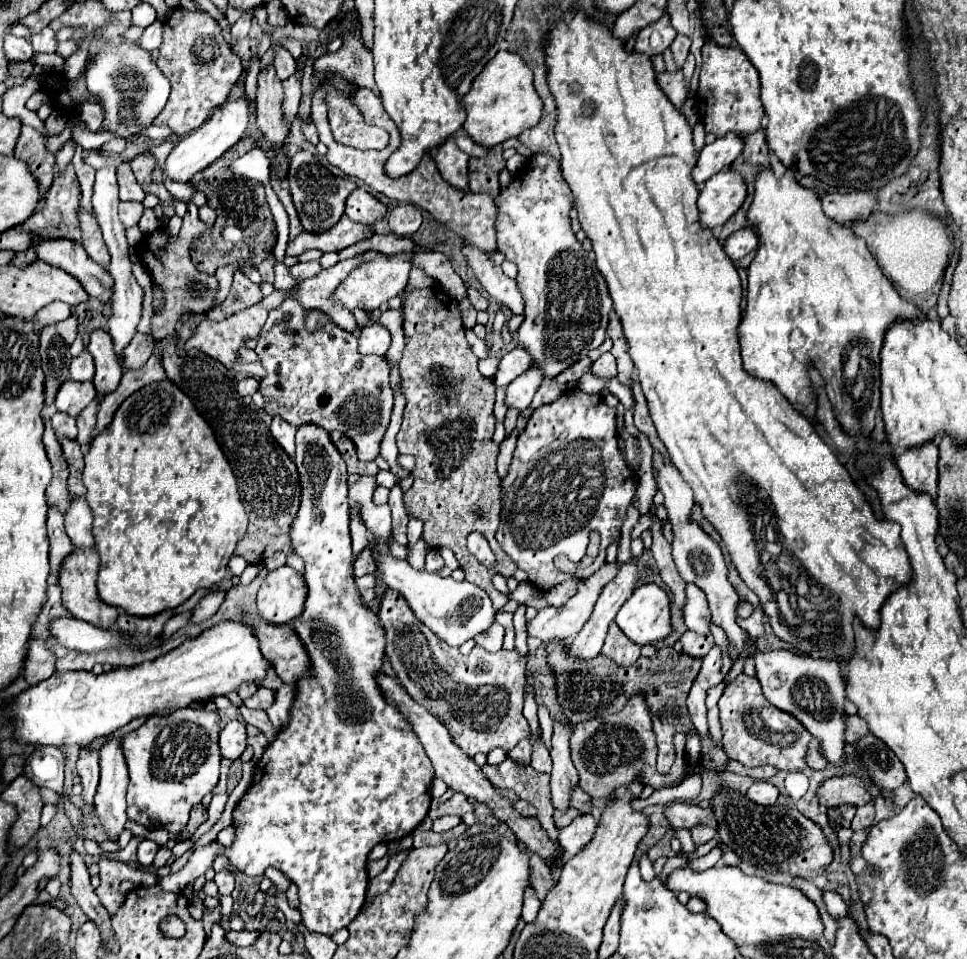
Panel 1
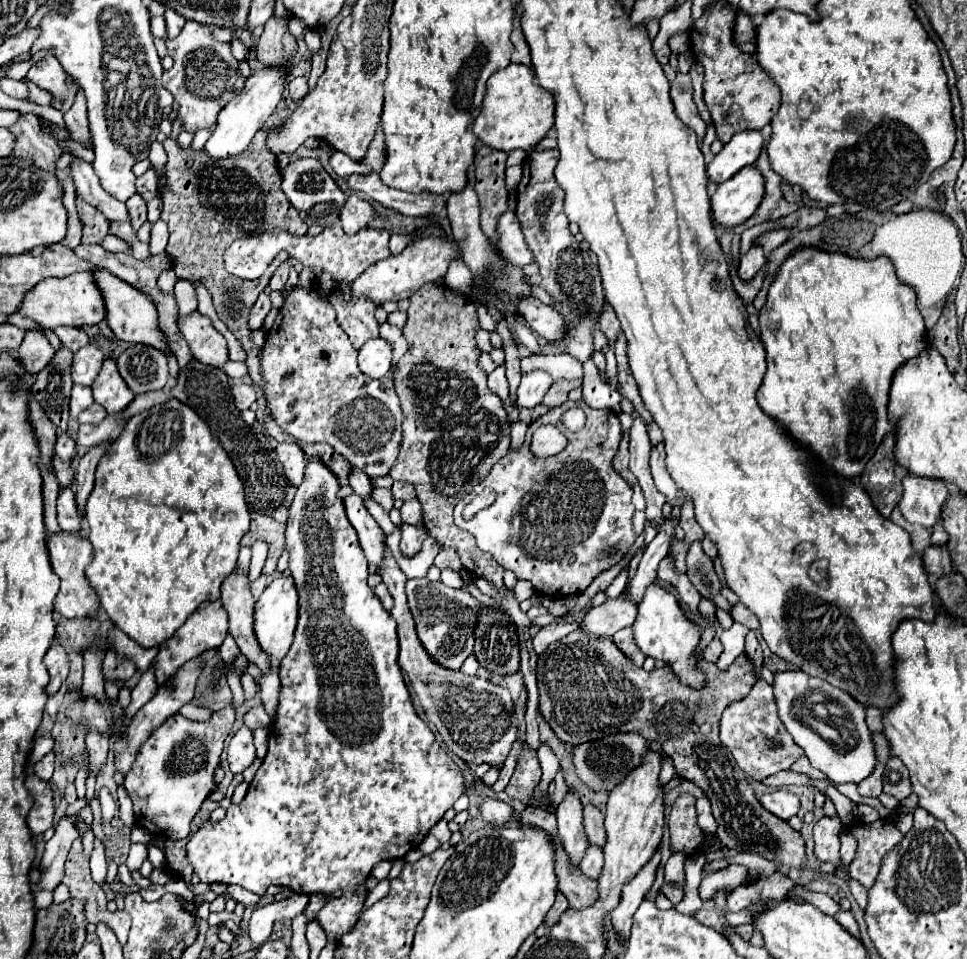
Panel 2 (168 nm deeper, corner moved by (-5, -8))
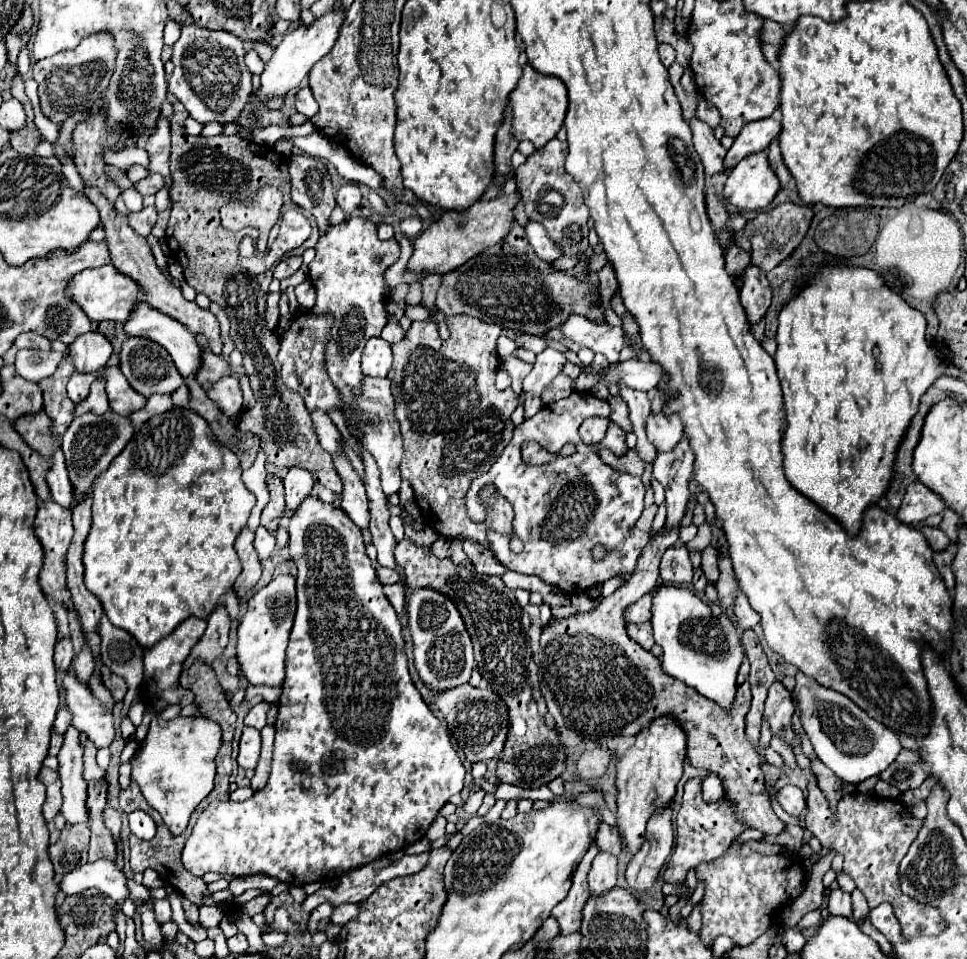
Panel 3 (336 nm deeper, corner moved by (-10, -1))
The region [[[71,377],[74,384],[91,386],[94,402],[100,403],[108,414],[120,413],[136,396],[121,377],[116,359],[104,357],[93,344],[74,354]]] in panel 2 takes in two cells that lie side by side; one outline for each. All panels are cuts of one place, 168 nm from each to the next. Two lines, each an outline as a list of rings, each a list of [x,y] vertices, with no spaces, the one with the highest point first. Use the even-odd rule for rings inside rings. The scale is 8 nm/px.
[[[88,344],[77,351],[71,364],[71,377],[74,384],[91,386],[101,371],[106,357],[96,345]]]
[[[106,358],[96,381],[91,385],[94,402],[100,403],[108,414],[123,411],[136,394],[128,389],[117,367],[116,359]]]

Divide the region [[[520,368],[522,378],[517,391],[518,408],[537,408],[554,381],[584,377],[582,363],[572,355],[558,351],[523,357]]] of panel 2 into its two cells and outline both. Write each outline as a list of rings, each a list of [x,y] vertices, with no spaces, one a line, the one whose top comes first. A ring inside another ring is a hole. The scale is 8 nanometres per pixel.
[[[556,351],[553,354],[530,354],[520,359],[522,374],[542,370],[554,379],[570,380],[584,377],[583,366],[579,360],[565,352]]]
[[[542,370],[522,374],[517,391],[516,406],[518,408],[537,408],[539,404],[542,404],[547,391],[549,391],[553,383],[554,379],[549,373]]]

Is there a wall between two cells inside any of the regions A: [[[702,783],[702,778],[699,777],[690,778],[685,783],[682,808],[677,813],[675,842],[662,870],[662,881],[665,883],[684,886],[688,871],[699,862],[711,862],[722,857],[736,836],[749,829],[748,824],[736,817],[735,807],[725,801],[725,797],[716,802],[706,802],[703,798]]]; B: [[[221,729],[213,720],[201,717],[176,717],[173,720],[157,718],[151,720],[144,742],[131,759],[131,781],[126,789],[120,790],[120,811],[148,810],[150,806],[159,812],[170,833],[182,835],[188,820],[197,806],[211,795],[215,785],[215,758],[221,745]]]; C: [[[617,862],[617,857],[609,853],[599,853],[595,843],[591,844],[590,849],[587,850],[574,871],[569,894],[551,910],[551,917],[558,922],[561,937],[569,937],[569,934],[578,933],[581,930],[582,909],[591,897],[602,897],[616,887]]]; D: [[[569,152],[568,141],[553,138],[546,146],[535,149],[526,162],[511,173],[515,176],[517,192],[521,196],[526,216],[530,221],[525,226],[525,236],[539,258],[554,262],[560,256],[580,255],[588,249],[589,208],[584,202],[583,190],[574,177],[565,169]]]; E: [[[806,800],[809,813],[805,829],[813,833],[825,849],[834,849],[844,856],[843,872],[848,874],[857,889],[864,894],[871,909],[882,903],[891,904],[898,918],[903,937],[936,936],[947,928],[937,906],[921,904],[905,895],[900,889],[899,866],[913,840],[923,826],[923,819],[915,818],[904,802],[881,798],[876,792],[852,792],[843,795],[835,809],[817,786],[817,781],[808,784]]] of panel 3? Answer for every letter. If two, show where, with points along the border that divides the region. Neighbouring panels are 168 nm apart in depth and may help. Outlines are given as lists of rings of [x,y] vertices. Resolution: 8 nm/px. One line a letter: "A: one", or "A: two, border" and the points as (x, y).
A: one
B: two, border (131, 781), (133, 780), (137, 784), (143, 798), (150, 805)
C: two, border (599, 853), (592, 860), (586, 877), (591, 896)
D: two, border (530, 221), (537, 221), (563, 254)
E: one

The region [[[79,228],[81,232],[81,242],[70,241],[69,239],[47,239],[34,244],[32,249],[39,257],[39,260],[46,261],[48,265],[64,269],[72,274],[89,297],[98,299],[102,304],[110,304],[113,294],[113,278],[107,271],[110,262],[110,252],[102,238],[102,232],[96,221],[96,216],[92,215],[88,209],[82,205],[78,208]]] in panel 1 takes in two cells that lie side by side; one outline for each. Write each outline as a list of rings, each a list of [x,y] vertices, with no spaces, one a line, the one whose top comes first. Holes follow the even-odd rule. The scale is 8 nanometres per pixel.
[[[82,205],[78,208],[79,228],[81,232],[81,245],[88,256],[96,261],[96,264],[107,268],[110,262],[110,252],[102,238],[102,232],[96,221],[96,216],[92,215],[88,209]]]
[[[47,239],[34,244],[32,249],[37,253],[39,260],[72,274],[89,297],[98,299],[102,304],[112,302],[113,278],[107,268],[96,264],[96,261],[88,256],[81,242]]]

